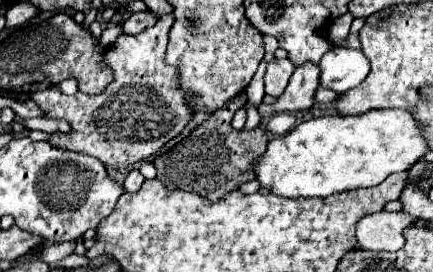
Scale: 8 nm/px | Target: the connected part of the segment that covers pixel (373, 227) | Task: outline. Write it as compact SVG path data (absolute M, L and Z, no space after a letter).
M378 211L372 215L362 217L362 221L356 223L356 241L360 249L370 251L394 251L402 247L402 231L410 227L416 219L398 211L398 213L386 213Z

